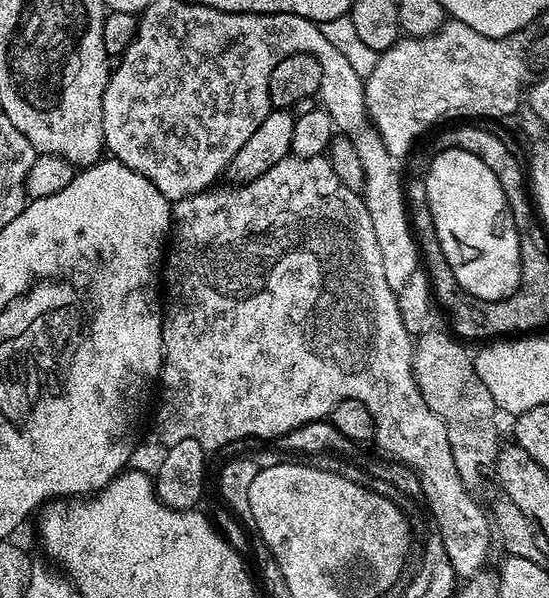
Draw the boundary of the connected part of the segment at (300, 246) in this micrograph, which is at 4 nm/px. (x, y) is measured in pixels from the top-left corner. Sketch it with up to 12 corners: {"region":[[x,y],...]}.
{"region":[[288,156],[173,206],[164,446],[361,400],[488,565],[367,205]]}

